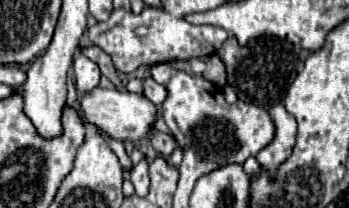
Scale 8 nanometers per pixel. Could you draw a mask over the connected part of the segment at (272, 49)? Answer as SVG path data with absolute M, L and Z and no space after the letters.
M230 36L218 50L218 56L226 64L226 74L228 74L226 84L232 86L236 96L244 102L250 102L262 108L270 108L272 104L280 104L284 100L300 66L300 58L294 52L292 44L276 36L264 36L264 42L262 42L262 36L258 36L258 38L252 38L246 46L240 46L238 40Z

